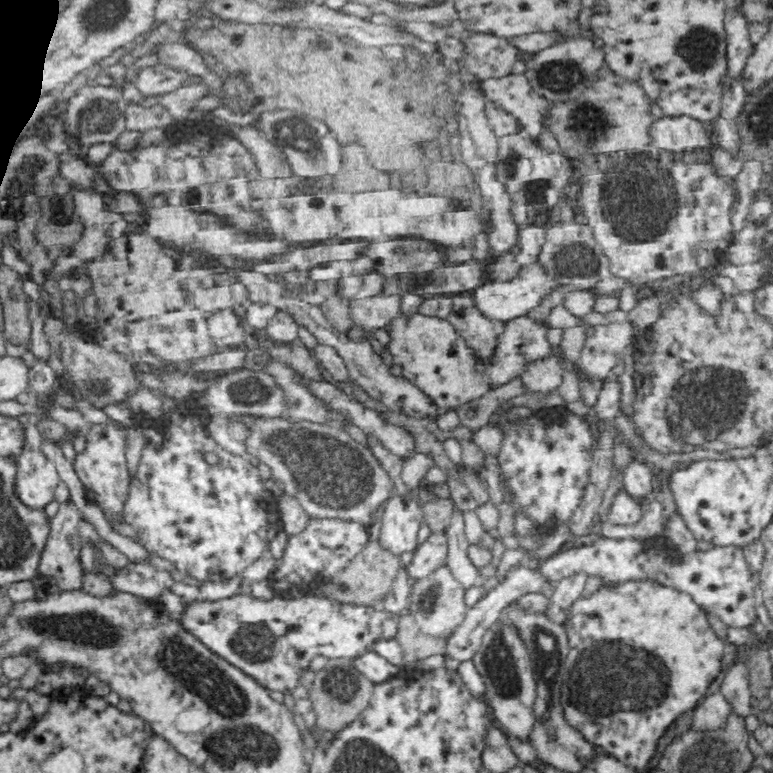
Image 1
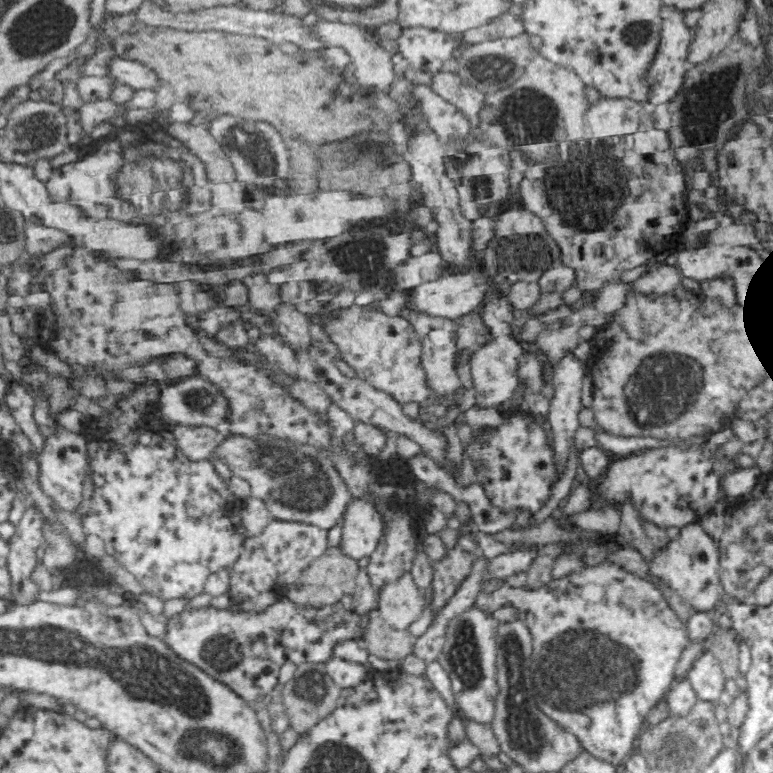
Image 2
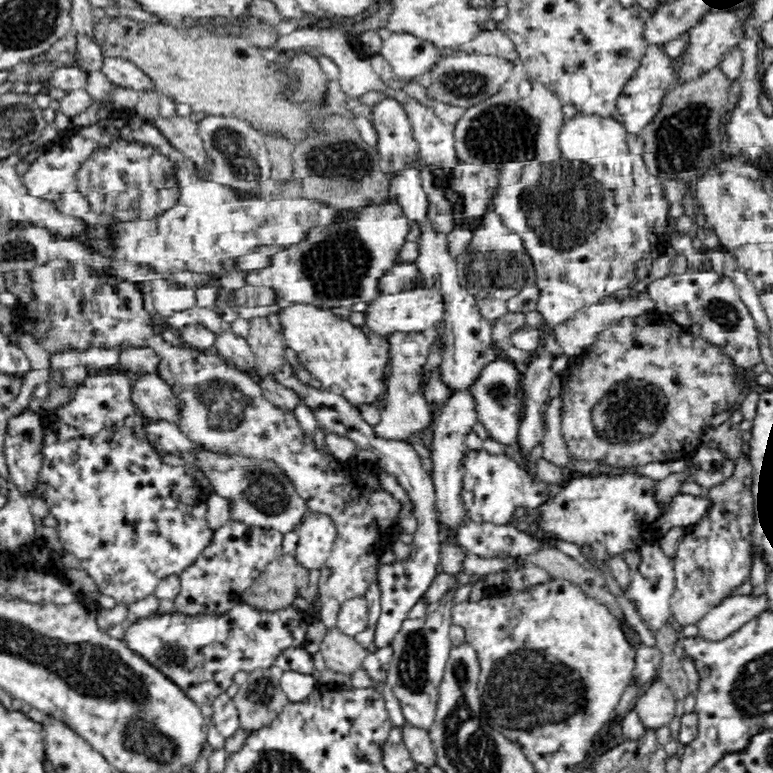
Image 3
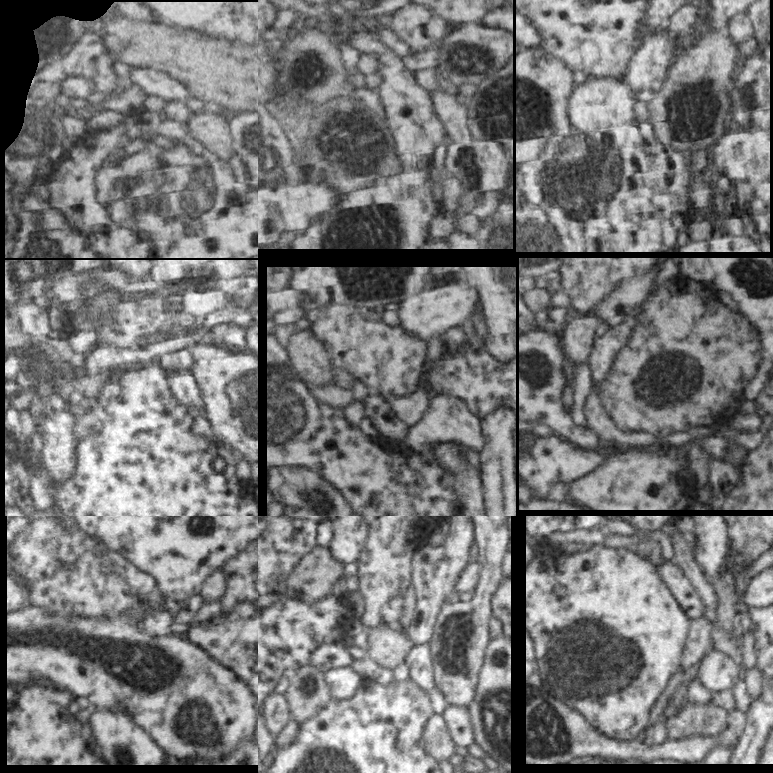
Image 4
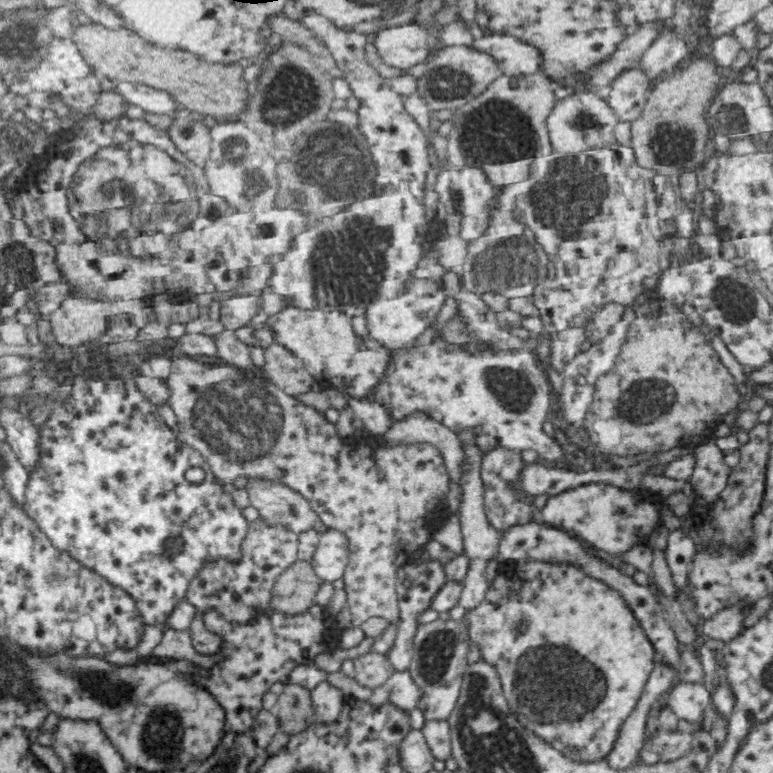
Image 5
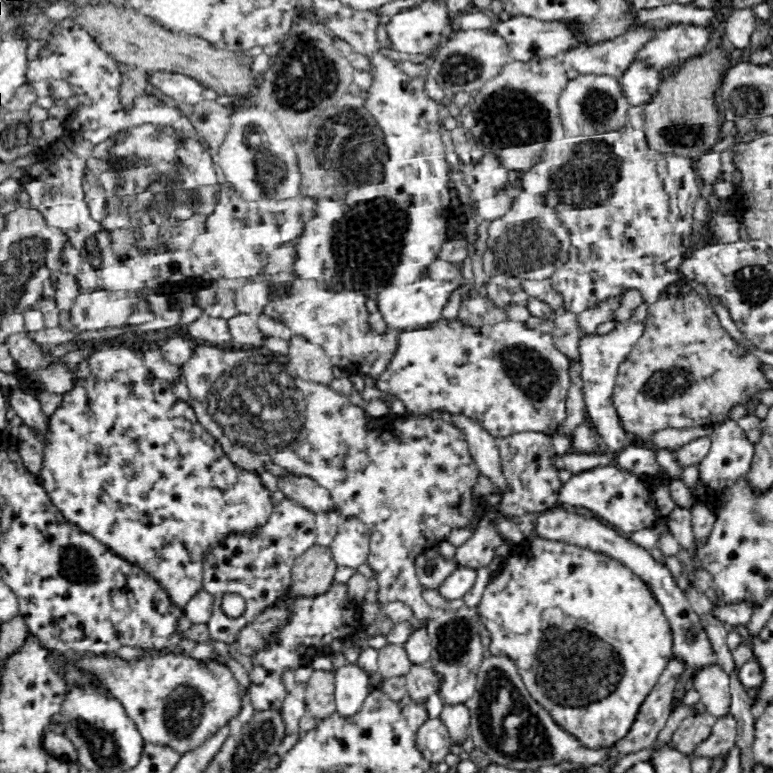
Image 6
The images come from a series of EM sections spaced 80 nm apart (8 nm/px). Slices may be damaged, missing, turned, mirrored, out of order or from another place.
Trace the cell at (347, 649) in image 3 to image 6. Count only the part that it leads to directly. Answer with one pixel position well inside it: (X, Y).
(393, 662)

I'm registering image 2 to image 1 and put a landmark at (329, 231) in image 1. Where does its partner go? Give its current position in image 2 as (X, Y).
(278, 235)

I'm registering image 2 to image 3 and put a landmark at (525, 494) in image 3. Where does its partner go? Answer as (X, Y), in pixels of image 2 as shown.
(564, 474)

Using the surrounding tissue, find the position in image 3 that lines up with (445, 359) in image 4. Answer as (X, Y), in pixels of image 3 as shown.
(404, 363)

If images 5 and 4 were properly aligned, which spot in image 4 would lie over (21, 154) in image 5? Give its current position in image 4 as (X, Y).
(44, 144)

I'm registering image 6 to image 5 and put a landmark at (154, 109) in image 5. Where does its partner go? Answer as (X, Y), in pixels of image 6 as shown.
(171, 95)

